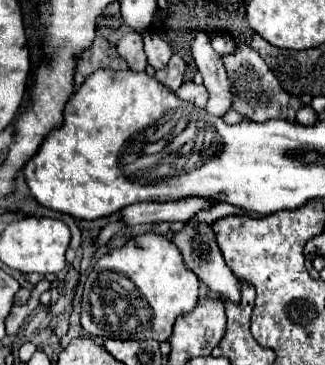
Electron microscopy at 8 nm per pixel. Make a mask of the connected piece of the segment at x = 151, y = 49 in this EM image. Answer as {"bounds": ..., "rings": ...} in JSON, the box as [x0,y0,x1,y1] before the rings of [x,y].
{"bounds":[143,34,171,70],"rings":[[[143,34],[143,40],[145,40],[145,54],[149,58],[149,64],[155,68],[155,70],[161,70],[163,66],[167,66],[169,58],[171,58],[171,48],[165,40],[161,40],[159,36],[155,34]]]}

